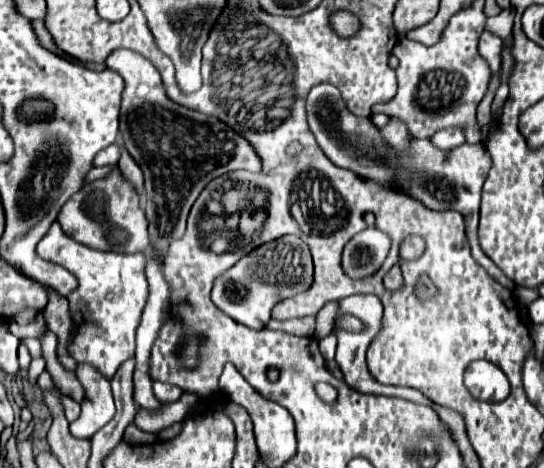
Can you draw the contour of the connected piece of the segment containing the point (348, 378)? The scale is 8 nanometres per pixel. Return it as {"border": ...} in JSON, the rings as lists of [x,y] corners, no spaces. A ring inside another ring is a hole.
{"border":[[[344,316],[338,320],[338,324],[344,328],[340,330],[338,326],[334,326],[334,334],[338,338],[338,352],[336,352],[336,362],[344,374],[344,382],[354,388],[354,390],[360,390],[360,392],[366,392],[366,394],[384,394],[384,396],[398,396],[398,398],[404,398],[404,400],[410,400],[410,402],[416,402],[416,404],[424,404],[424,406],[434,406],[430,402],[430,398],[426,398],[422,392],[418,390],[412,390],[412,388],[400,388],[400,386],[384,386],[380,382],[376,382],[368,368],[366,368],[366,350],[372,342],[372,338],[376,338],[378,332],[372,332],[372,330],[362,330],[362,322],[354,316]],[[346,330],[352,330],[352,332],[346,332]],[[354,330],[360,330],[360,332],[354,332]]]}

